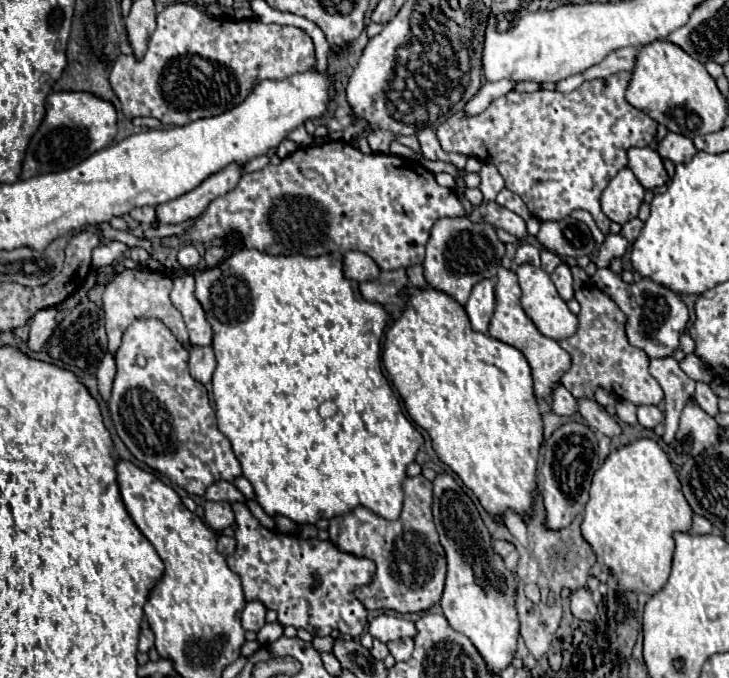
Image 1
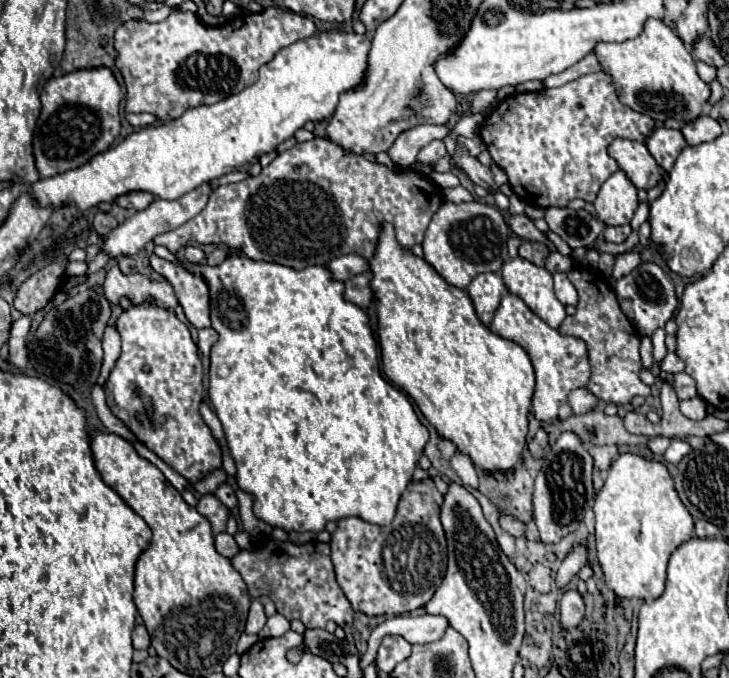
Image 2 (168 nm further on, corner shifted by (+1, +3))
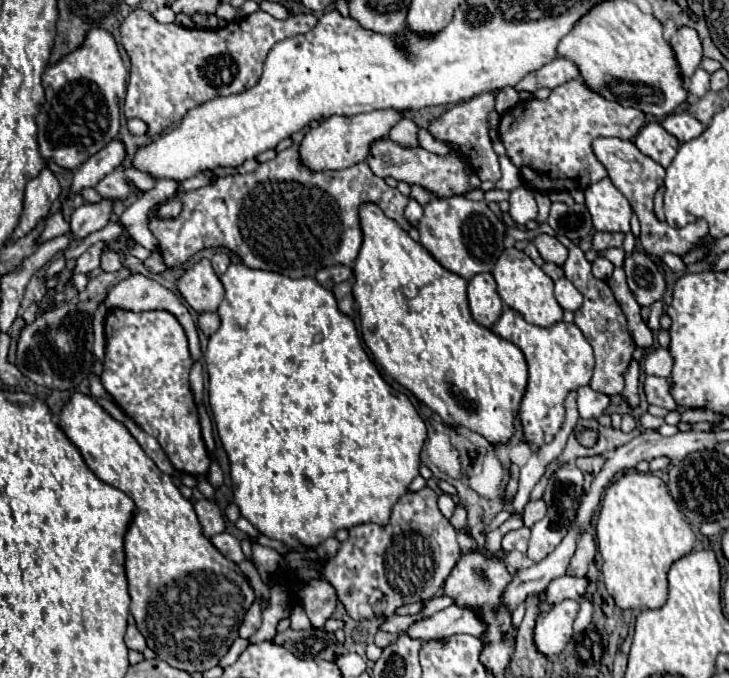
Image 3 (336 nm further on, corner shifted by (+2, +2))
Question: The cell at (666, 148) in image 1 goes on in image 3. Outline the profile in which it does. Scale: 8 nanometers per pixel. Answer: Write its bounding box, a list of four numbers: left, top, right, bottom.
[634,122,678,168]

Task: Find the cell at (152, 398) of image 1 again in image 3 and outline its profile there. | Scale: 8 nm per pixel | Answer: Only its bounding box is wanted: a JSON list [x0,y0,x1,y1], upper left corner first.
[102,310,210,476]

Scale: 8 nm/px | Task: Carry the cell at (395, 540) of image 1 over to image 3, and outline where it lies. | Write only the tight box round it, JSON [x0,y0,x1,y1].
[324,486,460,620]

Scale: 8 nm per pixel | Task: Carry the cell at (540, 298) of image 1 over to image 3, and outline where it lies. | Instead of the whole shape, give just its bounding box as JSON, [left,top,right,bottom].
[494,252,562,326]

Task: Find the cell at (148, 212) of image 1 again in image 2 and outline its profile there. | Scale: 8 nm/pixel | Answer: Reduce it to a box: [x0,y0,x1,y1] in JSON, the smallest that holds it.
[115,193,155,211]

